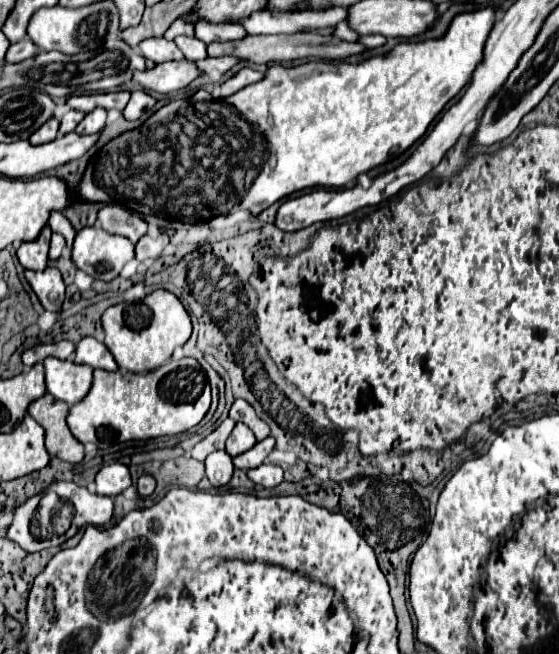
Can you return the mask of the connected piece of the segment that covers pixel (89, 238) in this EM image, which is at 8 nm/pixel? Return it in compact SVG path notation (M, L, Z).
M98 226L82 228L76 234L72 262L98 280L114 280L134 258L134 244L122 236L102 232Z

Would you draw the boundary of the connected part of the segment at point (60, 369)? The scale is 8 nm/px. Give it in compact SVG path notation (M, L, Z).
M46 358L44 368L46 390L58 400L66 400L68 406L82 400L82 396L86 396L92 386L92 368L84 364L80 366L68 360Z

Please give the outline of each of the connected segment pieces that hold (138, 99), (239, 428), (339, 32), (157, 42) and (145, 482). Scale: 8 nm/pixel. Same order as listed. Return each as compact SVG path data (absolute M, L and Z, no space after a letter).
M136 90L136 92L132 92L132 98L130 98L130 102L128 102L128 106L122 114L124 114L126 120L138 120L154 104L156 104L156 98L152 98L144 90Z
M238 422L238 424L234 426L234 430L232 430L232 434L230 434L228 440L226 440L226 452L228 452L230 456L238 456L238 454L250 450L256 442L258 442L258 440L256 440L254 432L250 432L250 428L246 428L246 424Z
M343 20L336 25L333 35L348 42L357 41L360 38L360 36L348 26L347 20Z
M148 38L140 42L138 48L144 58L150 58L156 64L170 60L184 60L182 52L178 52L178 46L174 42L168 42L166 38Z
M150 474L140 476L140 480L138 480L138 492L140 492L140 496L150 496L154 492L154 488L156 488L154 476L150 476Z

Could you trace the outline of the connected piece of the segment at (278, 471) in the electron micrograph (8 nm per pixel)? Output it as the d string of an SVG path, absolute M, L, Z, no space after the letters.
M262 464L258 468L248 470L248 478L254 484L260 484L264 488L274 488L282 482L282 468L274 466L274 464Z

